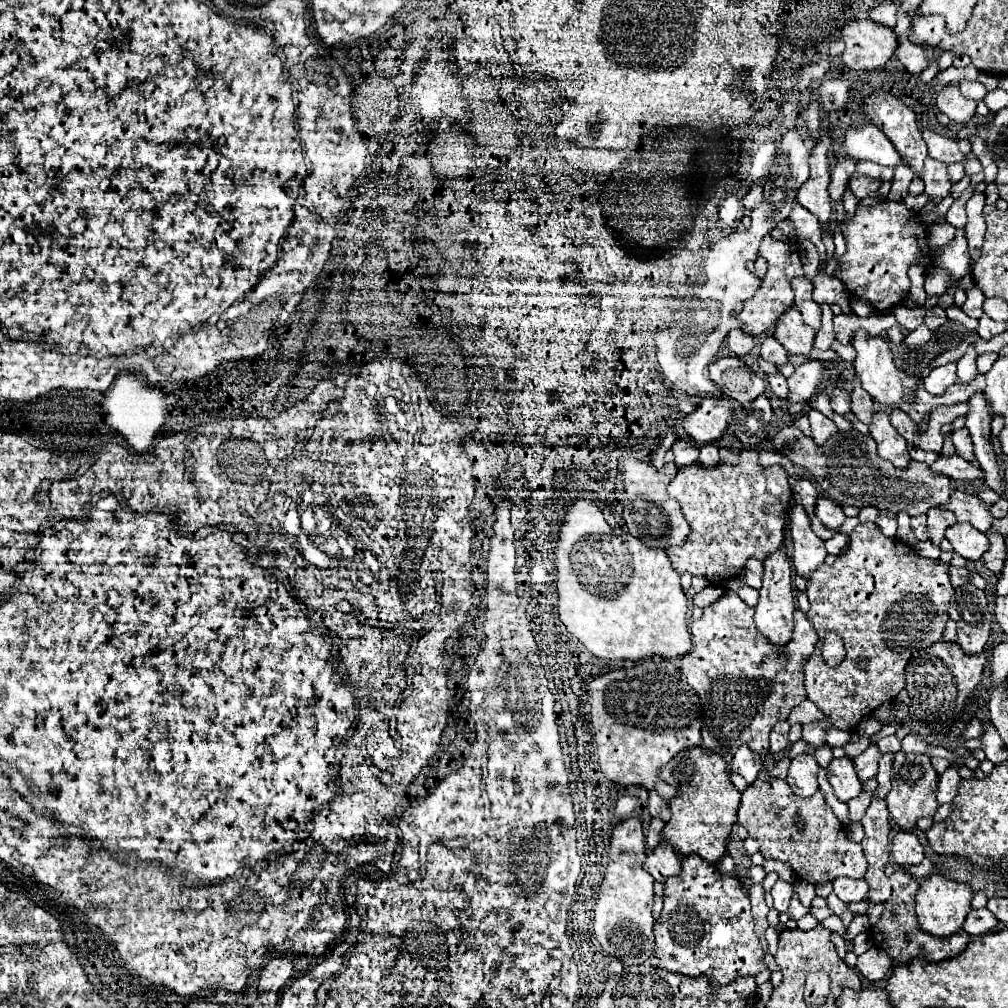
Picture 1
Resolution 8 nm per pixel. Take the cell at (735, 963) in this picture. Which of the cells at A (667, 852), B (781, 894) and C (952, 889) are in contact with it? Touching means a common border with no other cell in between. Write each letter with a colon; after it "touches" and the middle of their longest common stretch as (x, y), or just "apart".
A: touches (678, 873)
B: apart
C: apart

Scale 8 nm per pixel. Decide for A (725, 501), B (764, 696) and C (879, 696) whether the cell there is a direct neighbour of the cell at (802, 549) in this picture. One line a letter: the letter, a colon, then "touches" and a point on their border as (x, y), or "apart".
A: touches (788, 512)
B: apart
C: touches (814, 571)

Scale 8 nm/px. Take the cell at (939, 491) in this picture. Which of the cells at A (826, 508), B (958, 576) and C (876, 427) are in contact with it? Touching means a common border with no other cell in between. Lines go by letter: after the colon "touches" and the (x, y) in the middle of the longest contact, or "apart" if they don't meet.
A: touches (831, 500)
B: apart
C: touches (886, 459)

